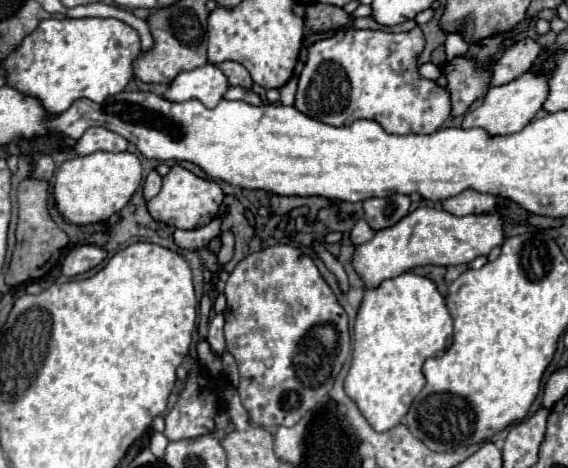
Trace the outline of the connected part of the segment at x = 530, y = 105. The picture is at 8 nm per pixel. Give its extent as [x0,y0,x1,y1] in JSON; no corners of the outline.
[463,73,547,135]

